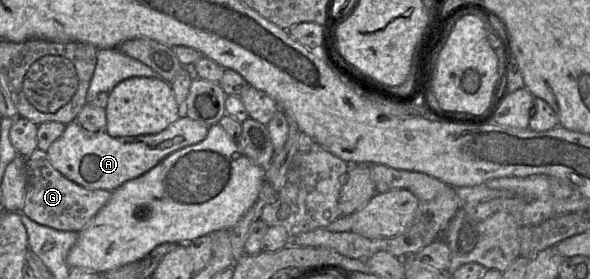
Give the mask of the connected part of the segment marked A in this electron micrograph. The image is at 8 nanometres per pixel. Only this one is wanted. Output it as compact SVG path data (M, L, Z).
M181 115L156 134L111 137L106 130L89 132L75 120L66 125L46 154L51 165L69 180L87 189L113 191L126 181L145 174L173 152L200 143L208 130L206 125Z

